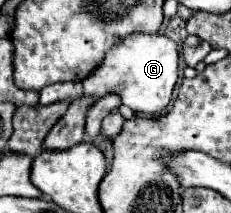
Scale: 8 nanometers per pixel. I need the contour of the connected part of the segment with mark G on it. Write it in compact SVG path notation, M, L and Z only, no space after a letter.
M130 33L124 41L116 43L104 55L104 61L82 81L84 95L102 99L108 93L120 95L122 103L134 113L156 117L160 115L172 97L172 89L178 79L178 45L166 35Z

